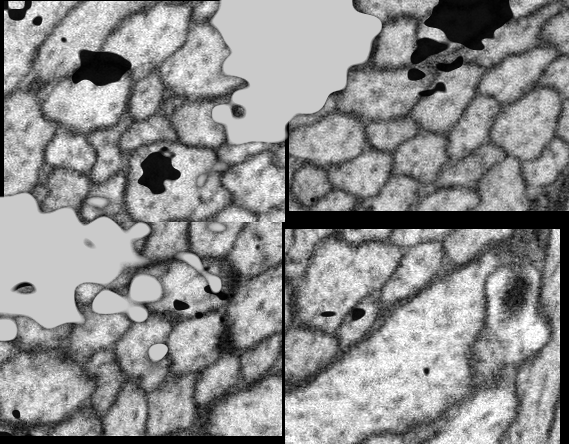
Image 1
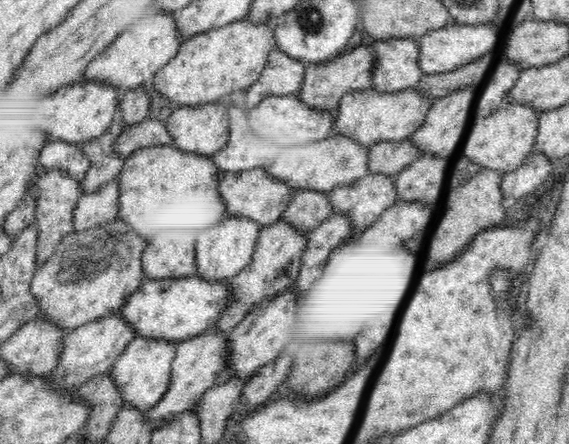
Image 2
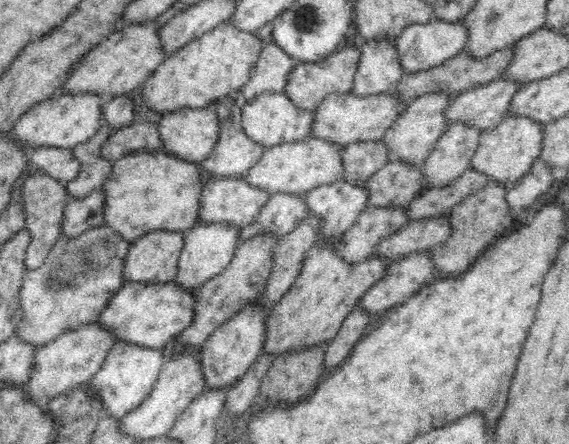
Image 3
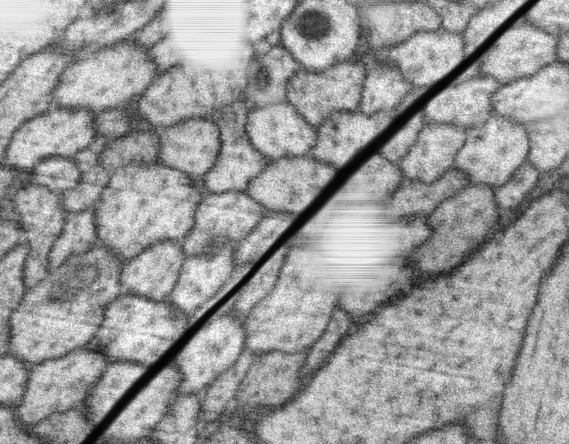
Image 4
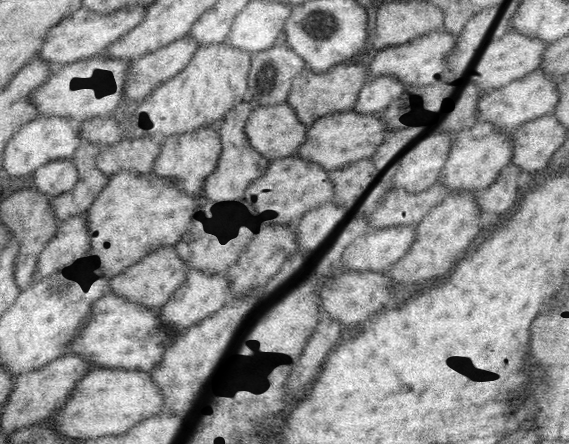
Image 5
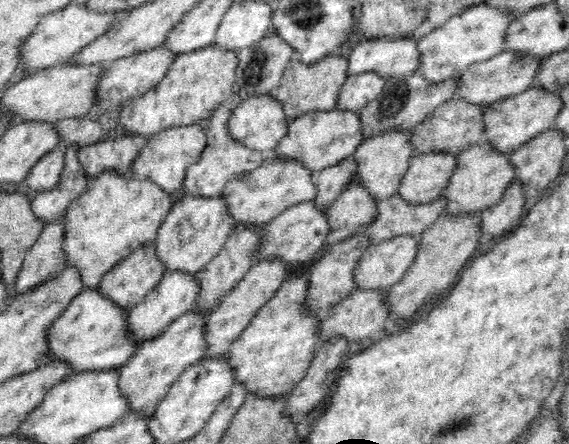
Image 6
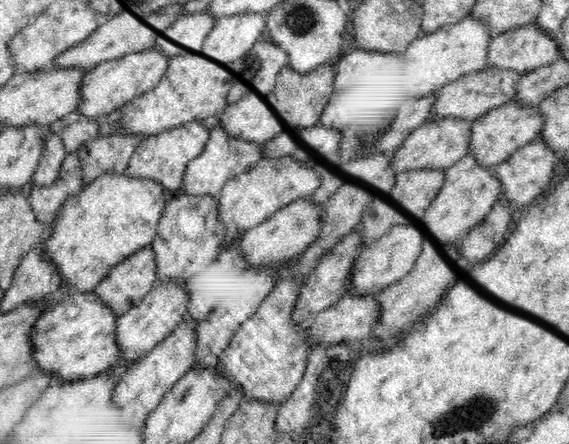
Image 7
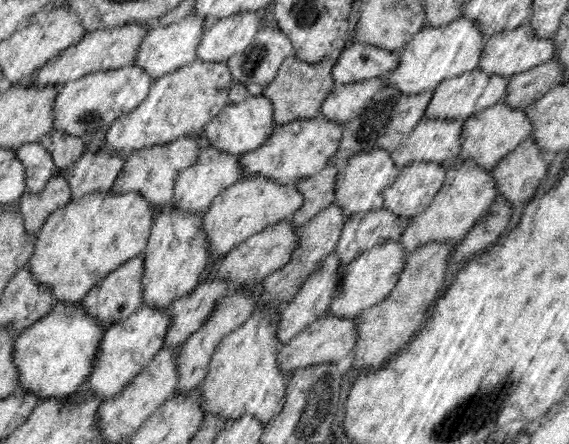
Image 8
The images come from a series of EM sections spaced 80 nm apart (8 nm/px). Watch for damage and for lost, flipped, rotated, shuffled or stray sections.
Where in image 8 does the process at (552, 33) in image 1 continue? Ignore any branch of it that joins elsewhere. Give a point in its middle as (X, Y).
(462, 97)

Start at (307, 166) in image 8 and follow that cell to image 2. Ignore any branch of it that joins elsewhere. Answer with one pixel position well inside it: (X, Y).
(367, 116)

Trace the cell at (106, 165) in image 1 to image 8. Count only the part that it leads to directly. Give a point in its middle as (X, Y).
(36, 208)

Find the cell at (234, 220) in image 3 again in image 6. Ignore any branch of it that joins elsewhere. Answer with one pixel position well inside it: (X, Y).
(194, 232)

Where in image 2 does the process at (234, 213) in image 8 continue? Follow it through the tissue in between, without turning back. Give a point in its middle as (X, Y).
(328, 164)

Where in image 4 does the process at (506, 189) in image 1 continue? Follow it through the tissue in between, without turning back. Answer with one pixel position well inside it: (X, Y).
(458, 227)

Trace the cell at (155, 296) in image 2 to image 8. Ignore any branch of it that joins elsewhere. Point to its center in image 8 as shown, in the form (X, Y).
(55, 356)

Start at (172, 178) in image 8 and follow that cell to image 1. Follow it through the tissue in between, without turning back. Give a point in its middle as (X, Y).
(203, 123)

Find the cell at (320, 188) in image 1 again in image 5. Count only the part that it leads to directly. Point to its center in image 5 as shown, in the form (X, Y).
(275, 243)

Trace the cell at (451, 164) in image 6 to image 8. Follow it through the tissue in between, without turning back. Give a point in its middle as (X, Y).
(414, 188)

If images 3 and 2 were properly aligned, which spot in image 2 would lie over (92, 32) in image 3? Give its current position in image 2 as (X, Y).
(95, 33)

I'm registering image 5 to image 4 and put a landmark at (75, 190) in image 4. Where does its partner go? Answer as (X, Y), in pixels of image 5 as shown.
(78, 190)

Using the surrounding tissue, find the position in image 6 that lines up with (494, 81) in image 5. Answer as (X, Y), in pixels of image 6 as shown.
(506, 90)

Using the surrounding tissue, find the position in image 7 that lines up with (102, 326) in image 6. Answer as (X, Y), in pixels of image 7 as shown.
(105, 322)

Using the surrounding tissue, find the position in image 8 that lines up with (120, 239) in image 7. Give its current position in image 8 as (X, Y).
(116, 244)

